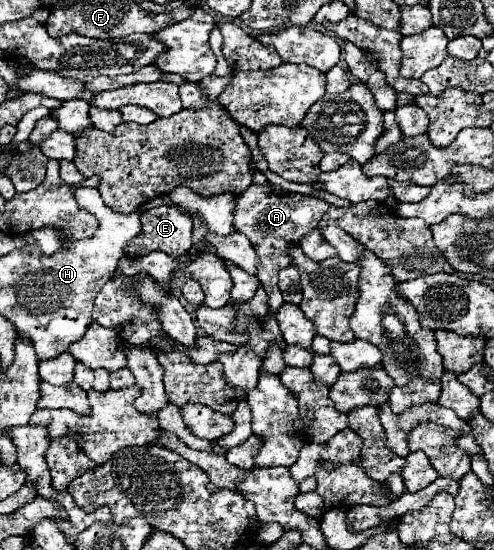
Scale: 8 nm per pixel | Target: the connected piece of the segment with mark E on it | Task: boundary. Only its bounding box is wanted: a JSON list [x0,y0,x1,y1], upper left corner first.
[126,206,192,256]

